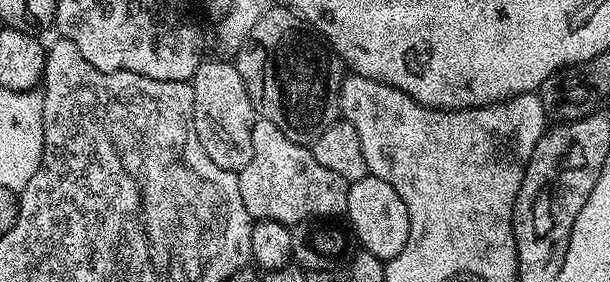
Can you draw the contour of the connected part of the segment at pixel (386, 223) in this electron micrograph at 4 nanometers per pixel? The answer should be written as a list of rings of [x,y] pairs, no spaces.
[[[371,174],[363,176],[361,180],[351,181],[346,206],[347,227],[363,251],[387,262],[400,253],[402,246],[406,246],[406,238],[410,234],[410,214],[406,214],[406,202],[398,198],[390,182],[382,182],[382,178]]]

